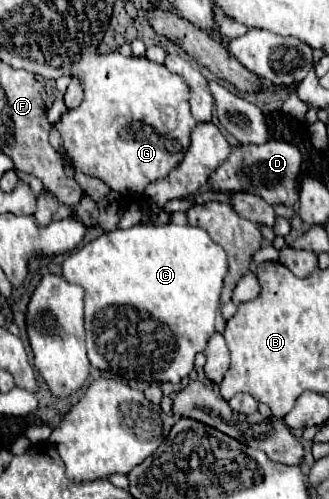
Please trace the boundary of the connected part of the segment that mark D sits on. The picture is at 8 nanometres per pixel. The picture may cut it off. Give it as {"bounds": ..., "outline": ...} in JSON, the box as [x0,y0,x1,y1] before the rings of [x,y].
{"bounds":[212,141,300,207],"outline":[[[266,141],[262,145],[240,145],[234,147],[228,161],[212,173],[212,187],[216,191],[248,191],[260,195],[266,203],[292,207],[298,197],[298,187],[294,187],[294,177],[300,173],[300,151],[284,141]]]}

